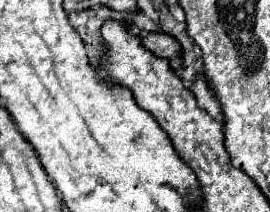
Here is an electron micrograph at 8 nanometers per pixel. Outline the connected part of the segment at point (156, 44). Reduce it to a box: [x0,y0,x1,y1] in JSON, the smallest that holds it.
[143,32,179,66]

